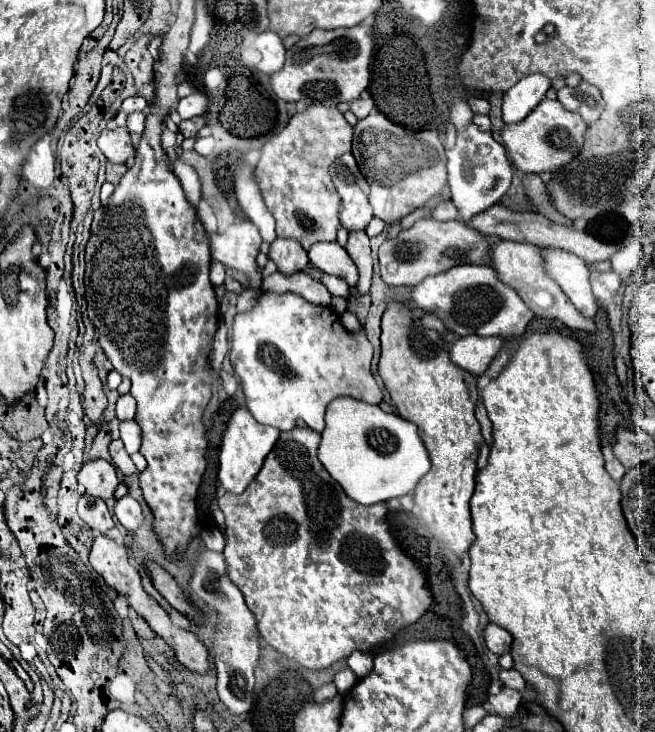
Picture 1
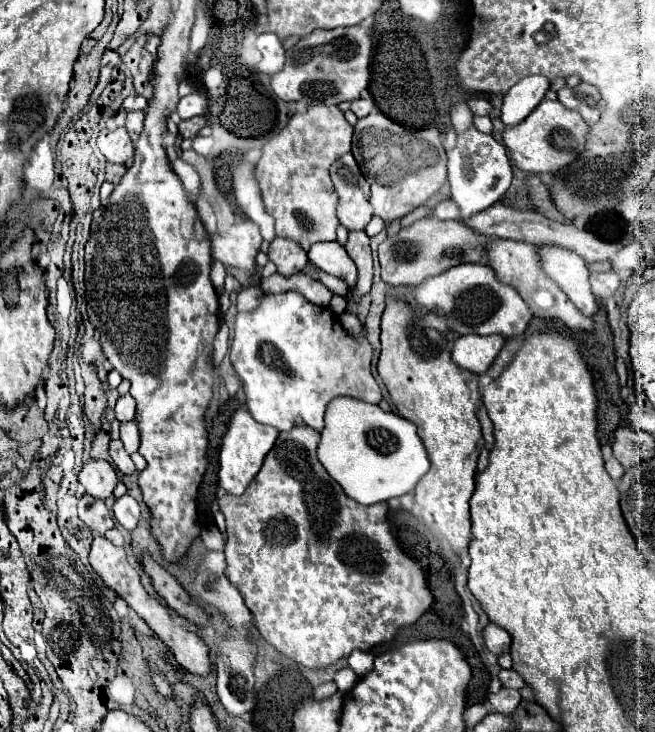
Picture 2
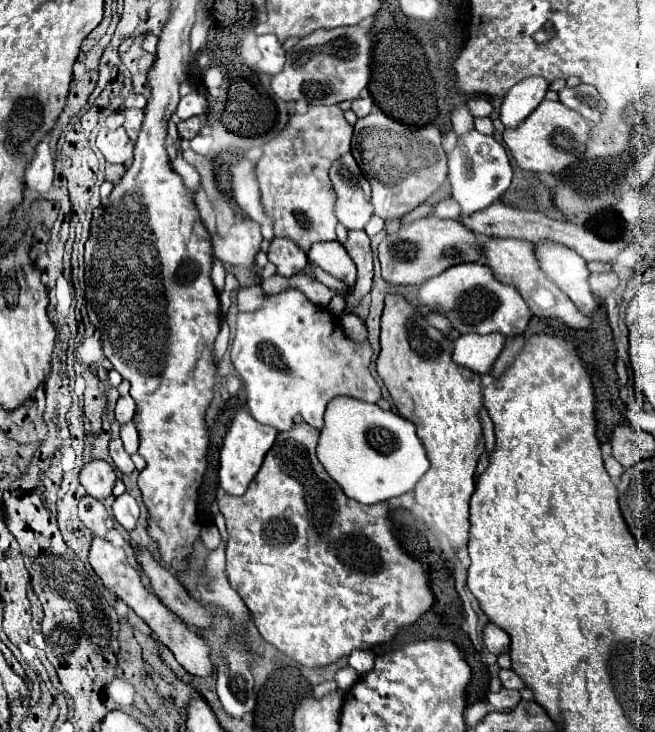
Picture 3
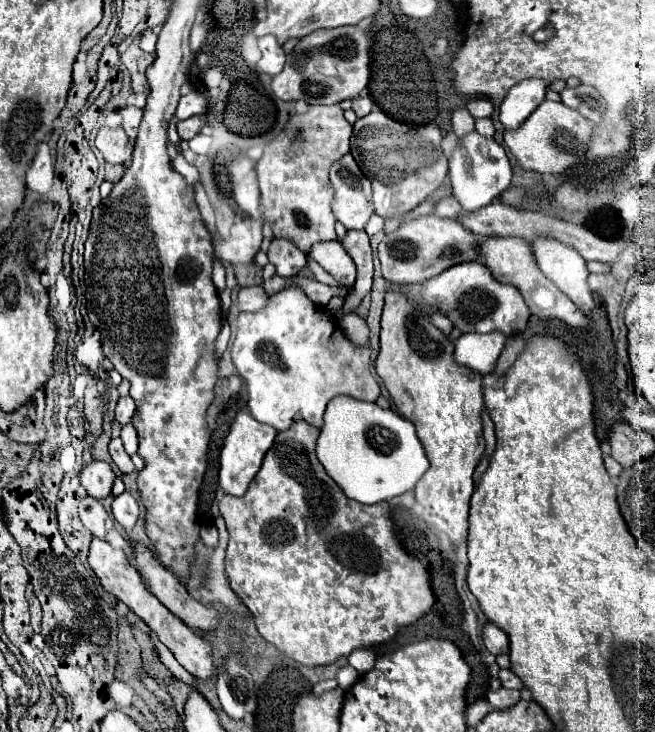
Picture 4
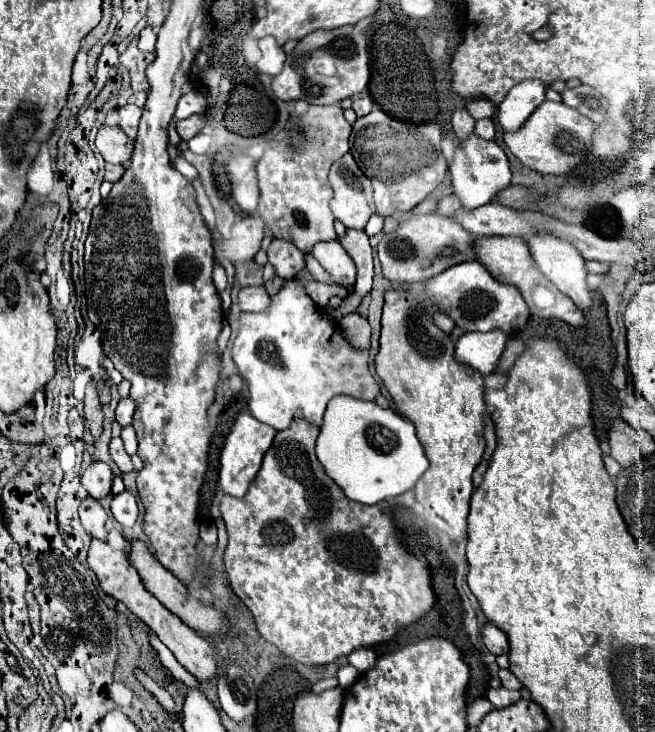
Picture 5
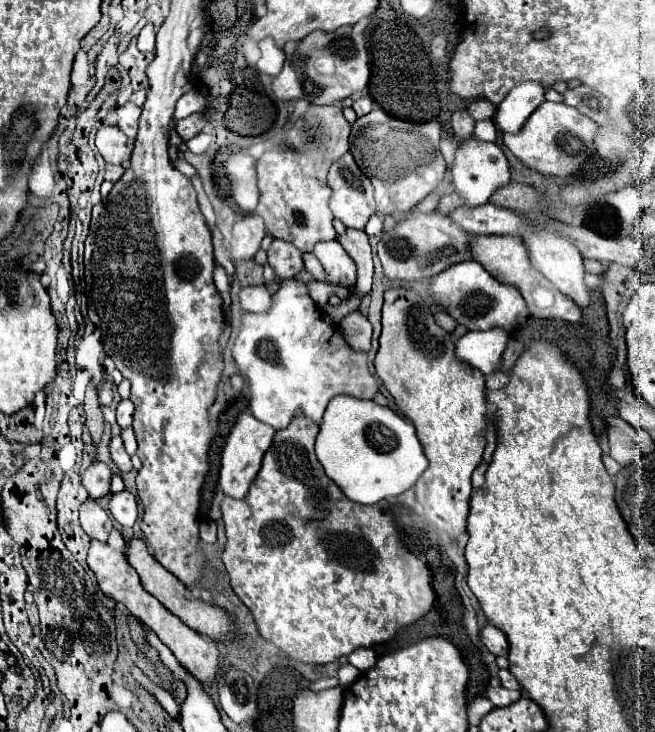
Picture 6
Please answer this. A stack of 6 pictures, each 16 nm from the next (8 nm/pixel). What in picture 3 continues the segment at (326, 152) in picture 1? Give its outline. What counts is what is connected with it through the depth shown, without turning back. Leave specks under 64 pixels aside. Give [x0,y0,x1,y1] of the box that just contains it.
[256,106,352,252]

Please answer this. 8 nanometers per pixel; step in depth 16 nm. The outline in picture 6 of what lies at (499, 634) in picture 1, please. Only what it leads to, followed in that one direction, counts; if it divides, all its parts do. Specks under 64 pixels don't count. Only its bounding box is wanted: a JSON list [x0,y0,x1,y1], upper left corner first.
[480,624,508,656]

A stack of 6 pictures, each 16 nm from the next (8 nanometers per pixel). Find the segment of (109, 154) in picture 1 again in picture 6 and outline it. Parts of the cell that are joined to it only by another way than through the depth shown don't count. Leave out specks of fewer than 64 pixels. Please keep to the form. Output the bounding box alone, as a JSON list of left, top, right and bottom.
[96,126,134,164]

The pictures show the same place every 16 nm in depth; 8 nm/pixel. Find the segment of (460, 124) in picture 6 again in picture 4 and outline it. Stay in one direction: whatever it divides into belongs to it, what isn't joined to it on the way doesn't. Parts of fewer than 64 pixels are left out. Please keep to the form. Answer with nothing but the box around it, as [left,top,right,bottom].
[452,106,474,136]

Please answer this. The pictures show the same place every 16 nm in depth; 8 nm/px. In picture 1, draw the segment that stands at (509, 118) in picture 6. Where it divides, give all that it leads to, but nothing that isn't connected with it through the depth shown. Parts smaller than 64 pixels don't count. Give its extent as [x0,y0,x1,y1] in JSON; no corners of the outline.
[502,74,552,124]

